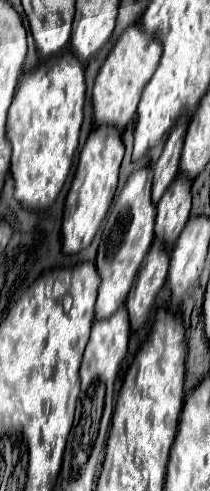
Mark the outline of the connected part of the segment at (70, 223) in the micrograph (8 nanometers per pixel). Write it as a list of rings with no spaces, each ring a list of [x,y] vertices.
[[[100,126],[94,132],[90,132],[90,136],[82,148],[80,162],[78,162],[72,186],[66,196],[66,206],[64,206],[62,250],[66,254],[76,254],[76,252],[84,250],[86,246],[90,246],[90,242],[94,240],[94,236],[112,204],[114,192],[118,188],[118,170],[120,170],[122,156],[124,156],[122,134],[116,128]]]

